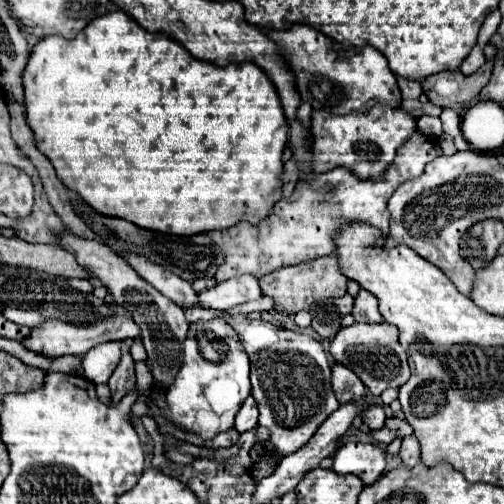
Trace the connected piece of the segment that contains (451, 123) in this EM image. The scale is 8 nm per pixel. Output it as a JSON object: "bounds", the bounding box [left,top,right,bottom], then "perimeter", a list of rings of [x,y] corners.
{"bounds":[440,108,460,138],"perimeter":[[[446,108],[446,110],[442,112],[440,120],[442,120],[442,126],[444,126],[444,134],[446,134],[446,136],[452,136],[452,138],[454,138],[454,136],[460,134],[460,114],[458,114],[456,110]]]}

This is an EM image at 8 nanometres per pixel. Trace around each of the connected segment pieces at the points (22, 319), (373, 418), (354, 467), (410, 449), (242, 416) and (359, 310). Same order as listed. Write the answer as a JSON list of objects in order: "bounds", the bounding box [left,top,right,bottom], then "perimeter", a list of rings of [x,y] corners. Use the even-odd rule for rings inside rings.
[{"bounds":[2,306,44,328],"perimeter":[[[4,306],[2,310],[4,310],[6,320],[20,324],[20,326],[28,326],[28,328],[34,328],[34,326],[38,326],[38,322],[44,320],[44,316],[40,312],[34,312],[34,310],[18,310],[12,306]]]},{"bounds":[362,406,384,430],"perimeter":[[[368,406],[366,410],[362,410],[362,420],[370,426],[370,430],[378,430],[384,426],[384,408],[382,406]]]},{"bounds":[332,442,386,486],"perimeter":[[[348,442],[340,446],[334,454],[332,470],[336,474],[354,474],[364,486],[376,482],[386,466],[386,452],[376,444]]]},{"bounds":[398,436,420,468],"perimeter":[[[412,436],[404,438],[398,456],[400,456],[400,460],[402,460],[402,464],[406,468],[414,468],[420,462],[420,446],[418,446],[418,440],[412,438]]]},{"bounds":[236,396,258,432],"perimeter":[[[248,396],[240,408],[240,412],[236,414],[236,430],[238,432],[246,432],[258,426],[258,406],[256,400],[252,396]]]},{"bounds":[352,290,384,324],"perimeter":[[[368,290],[358,292],[358,296],[354,298],[354,310],[352,316],[356,322],[366,322],[366,324],[380,324],[384,318],[378,312],[378,300],[374,298],[374,294],[370,294]]]}]

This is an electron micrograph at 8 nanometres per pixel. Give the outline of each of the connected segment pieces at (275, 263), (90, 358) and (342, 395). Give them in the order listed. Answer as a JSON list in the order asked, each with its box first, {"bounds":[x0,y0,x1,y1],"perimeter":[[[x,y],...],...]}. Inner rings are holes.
[{"bounds":[210,130,442,282],"perimeter":[[[416,130],[396,152],[394,162],[380,178],[358,178],[348,168],[334,168],[326,174],[316,176],[312,184],[300,182],[296,188],[296,196],[290,200],[280,200],[274,204],[270,214],[258,224],[250,226],[248,222],[238,222],[228,230],[212,230],[210,238],[224,250],[226,262],[216,272],[216,282],[234,278],[238,274],[252,274],[262,278],[274,270],[284,266],[294,266],[300,262],[310,262],[334,252],[334,234],[342,224],[348,222],[366,222],[370,226],[380,228],[384,234],[388,232],[388,200],[394,190],[406,182],[408,178],[416,178],[422,174],[424,166],[442,154],[440,140],[436,136],[426,136]],[[330,184],[332,190],[320,200],[318,190],[312,186]]]},{"bounds":[82,342,122,384],"perimeter":[[[106,342],[102,346],[96,346],[82,358],[86,378],[94,384],[106,384],[114,368],[118,366],[120,358],[122,358],[120,342]]]},{"bounds":[332,362,366,404],"perimeter":[[[338,362],[332,366],[332,390],[338,396],[340,404],[354,402],[366,394],[362,380],[358,380],[358,376],[352,374],[352,370],[348,370]]]}]

